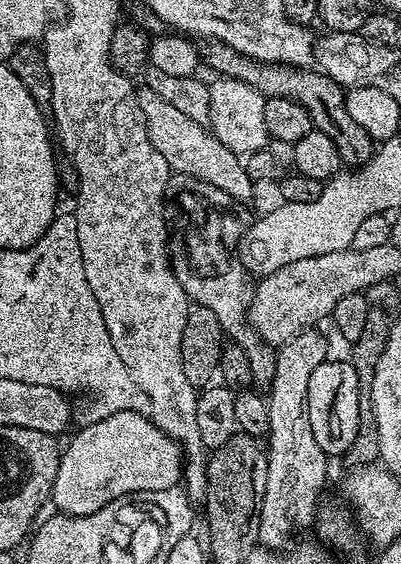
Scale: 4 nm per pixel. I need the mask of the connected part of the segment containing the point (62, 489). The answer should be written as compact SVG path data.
M136 409L121 410L115 412L113 415L107 416L105 419L99 419L97 422L90 422L82 425L82 430L70 440L69 443L64 443L61 451L61 459L59 460L59 472L53 481L53 489L51 491L51 502L57 505L56 509L66 516L80 516L83 514L94 514L107 505L108 502L114 502L116 498L123 498L131 494L142 494L142 492L155 492L156 490L166 490L172 486L177 486L183 478L183 450L182 447L165 434L160 428L155 425L152 417L146 416L145 418Z

